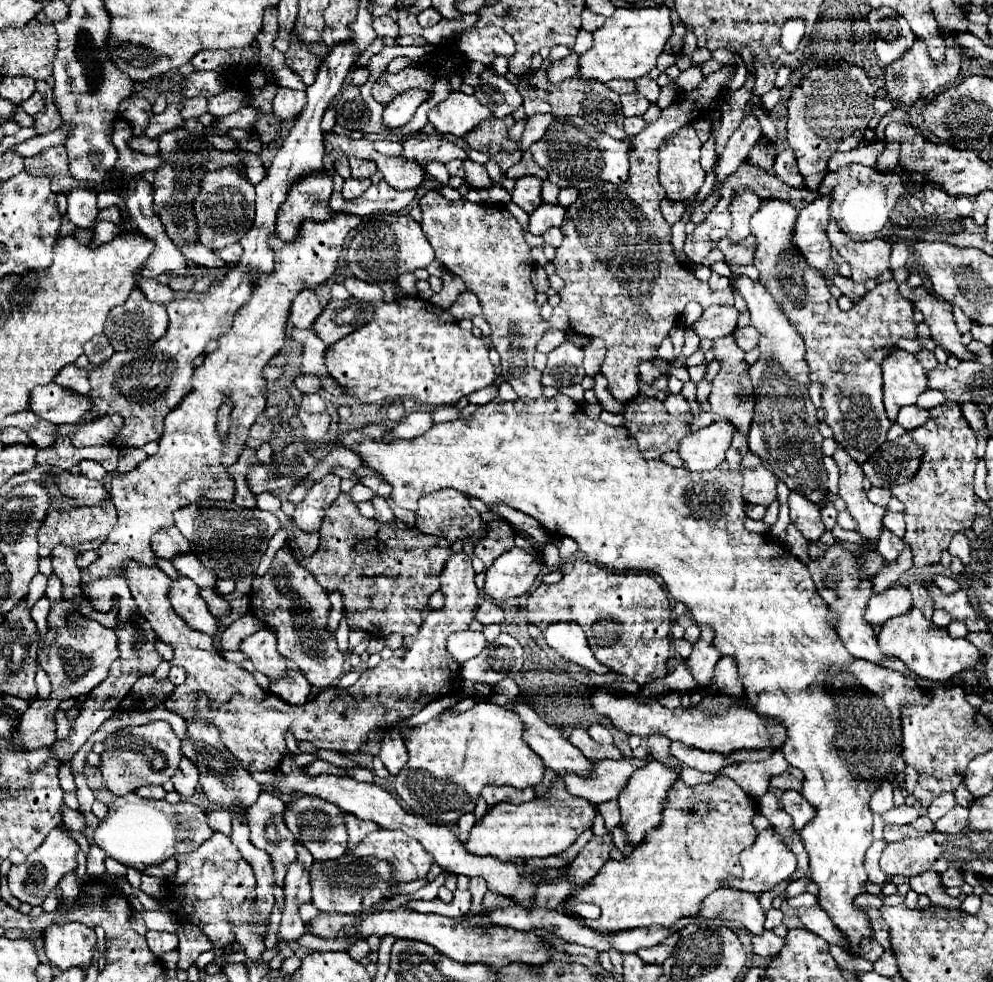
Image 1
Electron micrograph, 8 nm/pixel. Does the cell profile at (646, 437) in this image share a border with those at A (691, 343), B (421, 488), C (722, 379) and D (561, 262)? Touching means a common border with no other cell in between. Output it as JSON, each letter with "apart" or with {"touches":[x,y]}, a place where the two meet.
{"A":"apart","B":{"touches":[638,445]},"C":{"touches":[712,412]},"D":{"touches":[632,398]}}

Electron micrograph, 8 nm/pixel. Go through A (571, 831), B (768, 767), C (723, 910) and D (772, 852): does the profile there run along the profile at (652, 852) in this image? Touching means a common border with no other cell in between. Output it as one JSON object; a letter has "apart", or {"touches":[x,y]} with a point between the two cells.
{"A":"apart","B":{"touches":[740,787]},"C":{"touches":[705,897]},"D":{"touches":[739,862]}}

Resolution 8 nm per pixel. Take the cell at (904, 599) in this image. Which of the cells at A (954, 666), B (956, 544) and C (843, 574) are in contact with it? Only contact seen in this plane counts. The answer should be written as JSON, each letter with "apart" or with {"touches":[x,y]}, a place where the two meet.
{"A":{"touches":[896,616]},"B":"apart","C":{"touches":[866,610]}}

